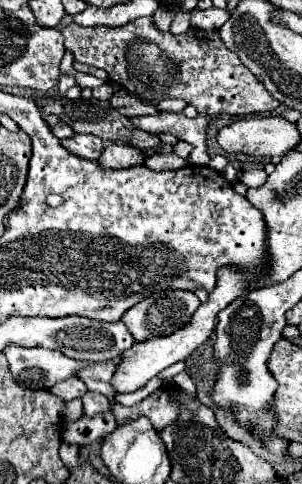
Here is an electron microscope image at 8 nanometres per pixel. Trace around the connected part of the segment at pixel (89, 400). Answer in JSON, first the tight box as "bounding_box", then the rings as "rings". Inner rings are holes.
{"bounding_box":[82,392,110,416],"rings":[[[86,392],[82,396],[84,402],[84,414],[86,416],[96,416],[100,412],[106,412],[110,408],[110,402],[106,396],[102,396],[100,392]]]}

